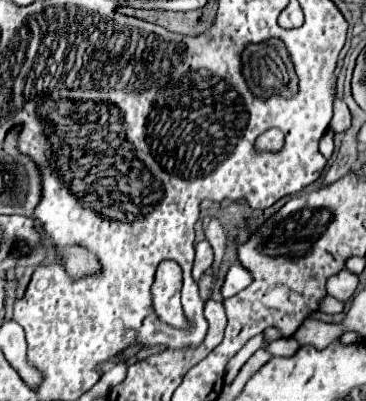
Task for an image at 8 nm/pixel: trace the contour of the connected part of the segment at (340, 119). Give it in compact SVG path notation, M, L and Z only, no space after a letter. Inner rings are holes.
M334 99L334 117L330 123L330 129L334 133L344 133L350 127L350 111L342 99Z

